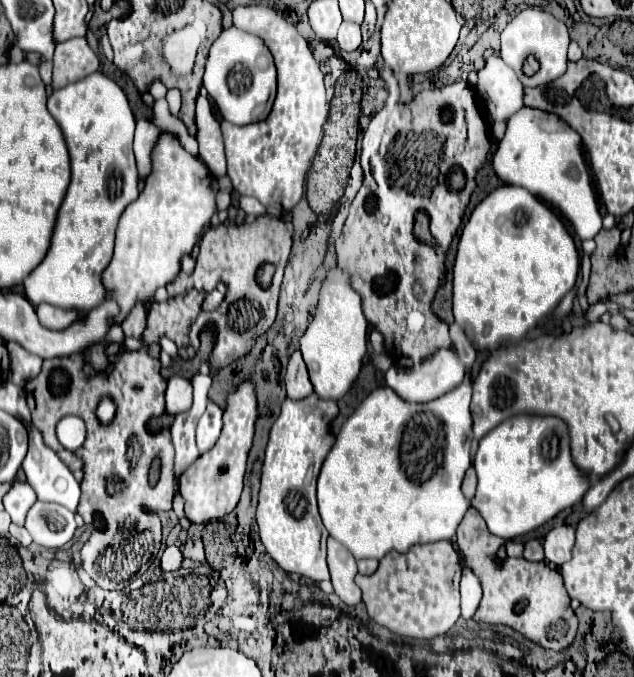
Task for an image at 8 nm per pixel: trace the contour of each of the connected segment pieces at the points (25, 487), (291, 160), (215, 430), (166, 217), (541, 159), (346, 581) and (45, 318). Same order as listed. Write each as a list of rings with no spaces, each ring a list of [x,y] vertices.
[[[12,482],[10,492],[4,496],[4,510],[10,514],[12,522],[24,526],[26,512],[36,502],[36,492],[28,482]]]
[[[238,6],[234,8],[234,26],[258,34],[270,48],[278,70],[278,96],[270,116],[264,122],[234,128],[222,122],[226,146],[228,176],[238,194],[254,196],[264,206],[290,212],[306,192],[306,174],[322,140],[322,126],[328,118],[328,102],[324,74],[316,64],[308,42],[270,6]]]
[[[208,402],[208,408],[198,420],[196,428],[196,444],[200,454],[208,452],[216,444],[220,430],[222,430],[222,410],[214,402]]]
[[[162,132],[158,148],[154,150],[154,172],[138,200],[122,212],[114,258],[106,268],[106,274],[102,274],[102,280],[110,290],[108,298],[114,298],[120,304],[118,322],[126,318],[134,302],[152,302],[154,290],[172,282],[180,272],[180,258],[192,252],[204,224],[216,214],[212,180],[214,176],[200,158],[190,156],[170,132]]]
[[[520,108],[510,120],[502,142],[492,158],[492,166],[500,180],[506,184],[522,186],[534,196],[540,196],[562,210],[562,214],[570,220],[576,236],[580,240],[594,238],[602,228],[602,216],[598,210],[596,194],[592,188],[590,172],[582,156],[582,142],[574,130],[560,122],[554,132],[544,132],[540,128],[540,118],[548,118],[546,112],[538,112],[534,108]]]
[[[328,538],[328,568],[338,598],[348,606],[356,606],[360,602],[360,588],[354,584],[354,576],[358,572],[356,560],[348,548],[334,538]]]
[[[38,304],[36,306],[36,314],[42,326],[50,328],[50,330],[62,330],[66,326],[70,326],[74,320],[80,320],[84,314],[74,312],[74,310],[62,310],[50,304]]]

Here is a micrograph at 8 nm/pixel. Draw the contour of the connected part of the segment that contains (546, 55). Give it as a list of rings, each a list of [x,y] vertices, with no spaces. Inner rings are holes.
[[[526,8],[520,14],[516,14],[510,24],[502,32],[502,60],[518,74],[520,82],[524,86],[542,86],[550,80],[556,80],[566,72],[566,52],[568,52],[568,28],[556,20],[552,14],[536,8]],[[534,54],[540,62],[540,70],[534,76],[526,76],[522,72],[522,62],[526,56]]]

